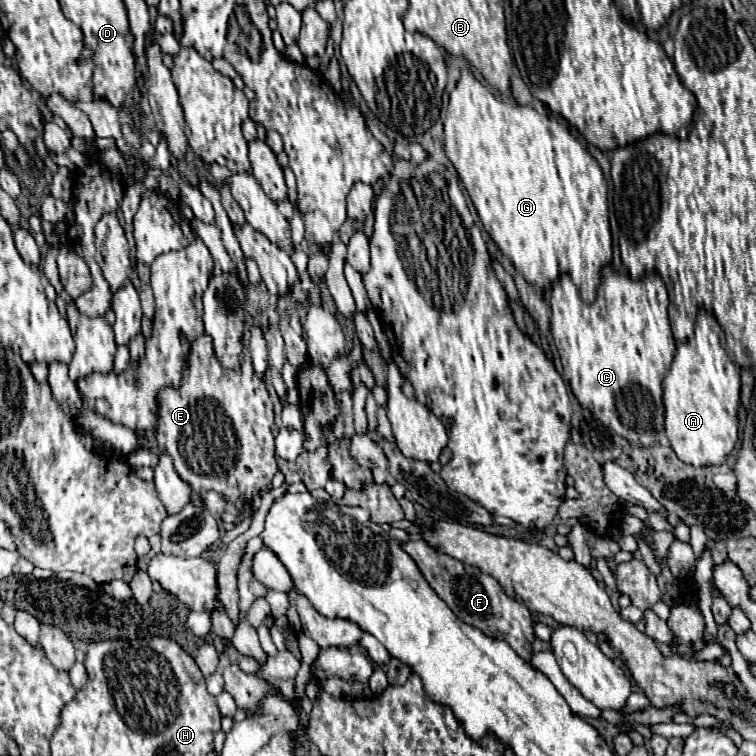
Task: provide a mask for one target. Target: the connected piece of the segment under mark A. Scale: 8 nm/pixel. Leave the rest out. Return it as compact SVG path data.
M701 310L697 316L697 326L695 326L695 336L685 342L677 344L675 360L669 370L669 374L663 380L663 398L665 398L665 432L667 438L685 464L691 464L695 468L703 466L721 466L727 456L735 450L737 440L739 440L739 406L741 406L741 378L733 362L729 360L725 352L725 334L721 326L717 324L715 316L711 312Z

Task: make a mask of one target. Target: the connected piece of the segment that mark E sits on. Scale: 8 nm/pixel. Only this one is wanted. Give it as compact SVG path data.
M209 334L191 344L181 386L159 390L155 442L173 458L177 474L195 492L213 490L237 508L237 514L247 514L255 512L255 492L271 484L279 468L271 432L273 402L265 382L253 370L247 336L241 346L239 368L227 370L221 366Z

